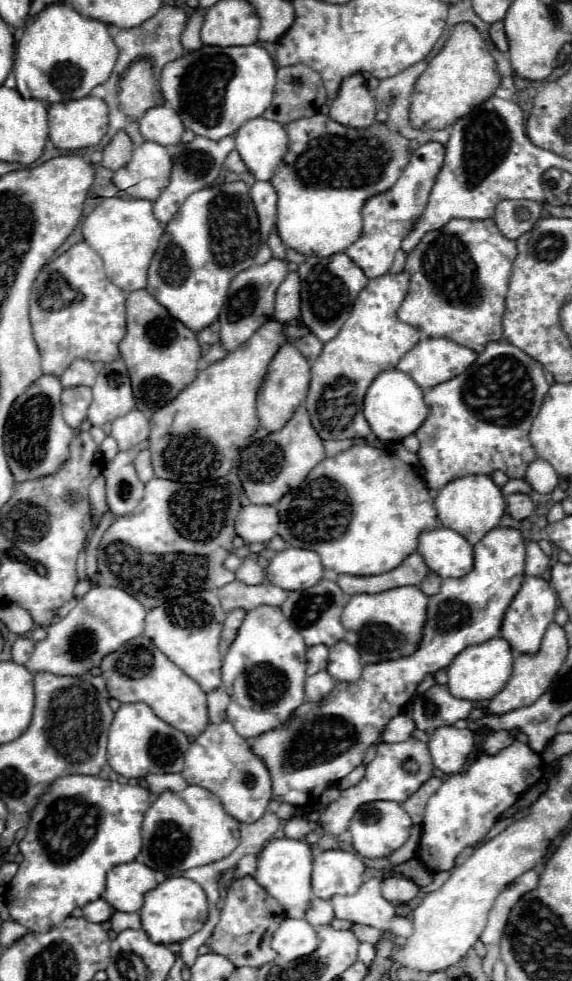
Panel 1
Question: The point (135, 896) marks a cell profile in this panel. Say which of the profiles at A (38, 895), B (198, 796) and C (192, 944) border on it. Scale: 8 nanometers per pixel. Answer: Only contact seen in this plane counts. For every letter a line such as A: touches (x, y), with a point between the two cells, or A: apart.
A: touches (112, 868)
B: touches (150, 867)
C: apart

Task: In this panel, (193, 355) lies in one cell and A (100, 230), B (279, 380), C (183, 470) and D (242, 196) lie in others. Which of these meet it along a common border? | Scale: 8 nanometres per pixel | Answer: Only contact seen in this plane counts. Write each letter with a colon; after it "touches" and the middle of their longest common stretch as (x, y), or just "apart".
A: touches (136, 290)
B: apart
C: touches (175, 396)
D: touches (169, 312)

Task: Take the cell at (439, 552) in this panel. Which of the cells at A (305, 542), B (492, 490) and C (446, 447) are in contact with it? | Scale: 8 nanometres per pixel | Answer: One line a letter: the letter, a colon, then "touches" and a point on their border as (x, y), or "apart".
A: touches (419, 536)
B: touches (459, 533)
C: apart

